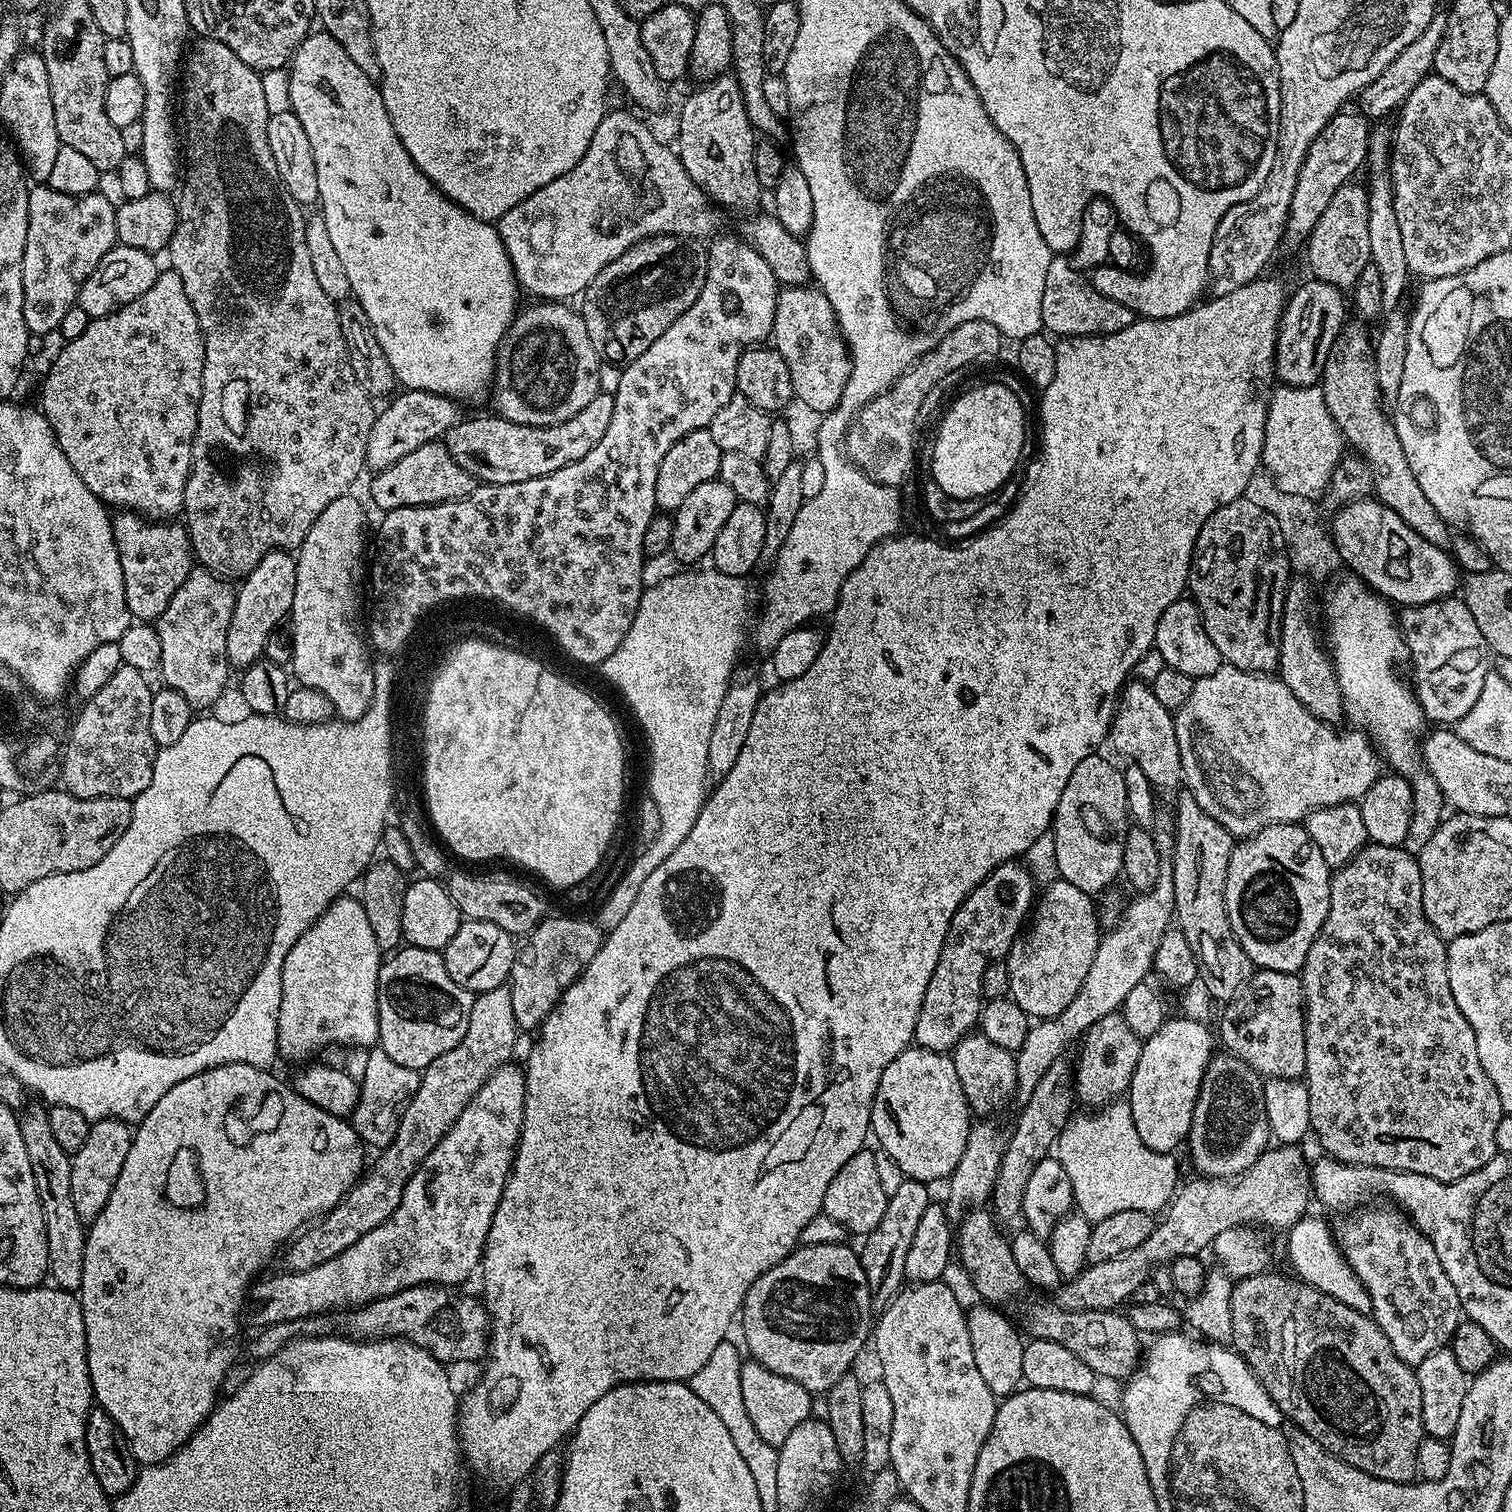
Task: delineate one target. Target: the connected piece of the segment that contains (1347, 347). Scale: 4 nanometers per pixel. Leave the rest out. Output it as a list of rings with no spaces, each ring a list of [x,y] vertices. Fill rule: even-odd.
[[[1348,322],[1340,329],[1340,337],[1326,358],[1322,387],[1326,410],[1330,410],[1345,441],[1357,448],[1353,449],[1372,470],[1372,492],[1375,499],[1390,506],[1390,510],[1394,510],[1394,514],[1398,514],[1398,518],[1402,518],[1402,522],[1406,522],[1414,534],[1422,534],[1422,538],[1434,546],[1451,549],[1453,533],[1450,526],[1442,514],[1430,506],[1430,498],[1422,494],[1422,486],[1418,486],[1418,478],[1414,478],[1414,470],[1410,470],[1410,462],[1406,462],[1406,450],[1402,450],[1393,417],[1384,413],[1385,405],[1376,377],[1374,340],[1372,336],[1368,337],[1362,325]]]

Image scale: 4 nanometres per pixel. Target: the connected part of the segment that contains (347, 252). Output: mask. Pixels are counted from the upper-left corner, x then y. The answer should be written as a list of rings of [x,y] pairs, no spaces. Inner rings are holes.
[[[316,30],[309,34],[296,47],[290,61],[289,78],[290,111],[302,122],[302,130],[306,130],[306,138],[310,140],[310,150],[314,152],[314,167],[318,170],[319,215],[326,222],[326,230],[330,233],[330,243],[336,247],[338,259],[346,269],[350,278],[352,296],[366,310],[366,318],[370,318],[370,326],[374,326],[374,338],[378,338],[378,346],[386,353],[386,358],[394,370],[397,381],[405,389],[413,388],[439,396],[449,396],[451,400],[465,402],[474,400],[487,393],[492,385],[492,376],[496,372],[496,349],[499,348],[506,330],[511,326],[518,311],[516,299],[522,296],[522,289],[516,283],[514,266],[510,262],[510,254],[506,254],[506,246],[500,237],[500,229],[495,223],[474,218],[466,210],[462,210],[450,198],[446,198],[414,166],[414,158],[406,154],[406,146],[394,134],[394,126],[390,122],[390,114],[386,114],[386,102],[382,102],[377,81],[366,78],[354,61],[348,57],[346,50],[338,46],[338,42],[330,33]]]

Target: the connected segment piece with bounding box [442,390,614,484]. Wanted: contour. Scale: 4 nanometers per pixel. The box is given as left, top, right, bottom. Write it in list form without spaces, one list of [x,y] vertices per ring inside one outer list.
[[[601,390],[584,409],[574,414],[574,418],[566,418],[566,422],[539,428],[522,426],[495,414],[472,416],[469,420],[457,420],[442,437],[442,443],[450,450],[454,462],[480,484],[526,482],[530,478],[554,474],[554,470],[562,470],[562,466],[590,454],[590,450],[602,442],[602,434],[606,434],[606,426],[610,426],[613,414],[614,395],[611,391]]]

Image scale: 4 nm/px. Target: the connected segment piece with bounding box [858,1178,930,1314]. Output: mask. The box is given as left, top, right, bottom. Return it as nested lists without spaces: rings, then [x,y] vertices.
[[[905,1179],[898,1190],[886,1202],[886,1214],[882,1214],[882,1222],[874,1231],[863,1237],[859,1245],[858,1255],[862,1262],[862,1270],[866,1270],[866,1282],[870,1286],[872,1295],[872,1311],[879,1314],[883,1312],[892,1297],[900,1291],[905,1283],[906,1254],[910,1251],[910,1242],[914,1242],[914,1229],[922,1218],[922,1213],[930,1202],[928,1196],[929,1185],[922,1180]]]

